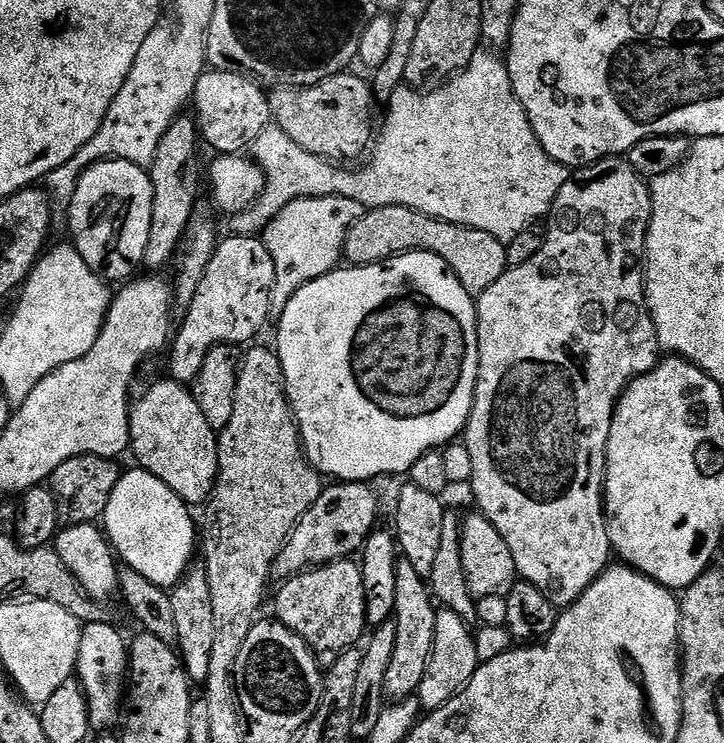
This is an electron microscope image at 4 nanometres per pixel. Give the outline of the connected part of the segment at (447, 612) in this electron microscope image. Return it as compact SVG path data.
M441 607L434 622L434 646L430 650L430 662L426 662L426 674L422 674L422 686L418 693L421 709L429 713L446 706L446 702L450 702L470 683L480 666L473 629L454 610Z

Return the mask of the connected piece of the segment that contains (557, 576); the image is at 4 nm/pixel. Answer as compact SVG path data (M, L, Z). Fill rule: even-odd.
M609 158L600 160L597 164L590 164L586 168L573 171L568 177L566 186L562 186L562 190L558 190L558 198L554 198L552 210L546 217L546 235L542 250L538 250L538 254L534 254L534 258L530 258L530 262L526 262L517 268L509 268L507 272L502 274L502 278L498 278L498 282L494 282L494 286L490 286L490 290L486 290L476 300L476 325L478 326L478 358L480 365L478 366L478 382L474 390L474 406L472 413L468 419L468 426L462 433L463 443L467 444L470 450L470 459L474 462L474 474L470 481L470 489L476 495L476 504L479 511L491 522L498 534L502 534L502 538L506 538L506 546L510 546L510 554L514 554L514 566L516 567L517 577L525 584L533 584L538 586L538 590L542 590L542 594L546 594L546 598L550 598L550 602L556 605L557 609L563 610L569 604L575 604L576 599L581 596L589 586L594 583L599 576L604 575L604 569L609 567L610 561L613 559L612 543L608 537L608 518L604 514L604 471L608 463L606 462L606 454L608 453L608 439L610 438L610 426L612 419L616 413L616 401L619 400L628 388L628 383L631 380L637 380L642 374L646 374L651 368L656 367L662 359L662 349L658 338L656 337L656 327L652 321L652 315L649 314L644 303L646 297L644 295L644 270L642 267L642 257L644 254L644 240L648 236L648 223L652 217L652 194L649 185L644 177L631 168L627 159L624 158Z

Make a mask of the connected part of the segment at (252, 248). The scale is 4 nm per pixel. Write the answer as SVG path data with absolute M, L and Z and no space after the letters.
M235 234L229 235L229 240L221 239L219 243L216 245L216 249L214 250L214 254L210 258L210 266L206 266L206 274L202 274L202 282L198 286L198 294L194 294L194 302L190 302L190 306L188 309L183 313L184 316L184 325L177 327L174 332L174 339L171 341L170 344L170 353L172 352L172 361L169 362L168 368L170 371L171 379L177 380L179 384L188 386L191 385L192 381L196 380L198 378L198 370L202 370L202 362L206 362L206 354L210 354L210 350L214 350L214 346L218 346L219 344L235 344L237 346L244 346L247 345L249 342L247 340L252 340L255 338L256 335L259 334L260 331L264 328L264 323L267 322L267 320L270 320L270 313L272 311L272 287L274 286L274 258L270 258L270 250L266 250L266 246L264 245L263 239L257 238L255 236L238 236Z

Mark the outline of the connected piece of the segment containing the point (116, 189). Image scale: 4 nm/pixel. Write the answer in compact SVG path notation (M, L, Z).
M100 160L82 174L72 199L66 204L68 228L72 231L70 243L82 254L86 266L105 281L127 281L133 275L131 272L143 265L146 238L150 238L153 198L151 175L125 160Z

